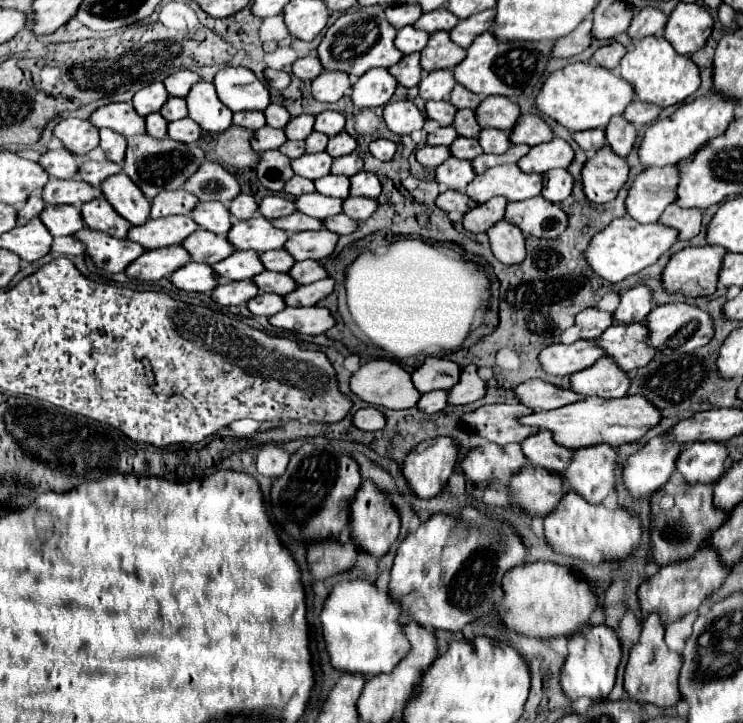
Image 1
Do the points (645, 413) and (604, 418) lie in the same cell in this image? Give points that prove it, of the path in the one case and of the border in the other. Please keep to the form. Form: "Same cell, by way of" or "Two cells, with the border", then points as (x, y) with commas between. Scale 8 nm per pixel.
Same cell, by way of (630, 422)

